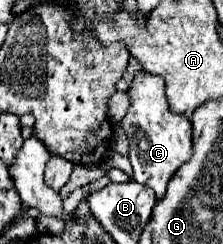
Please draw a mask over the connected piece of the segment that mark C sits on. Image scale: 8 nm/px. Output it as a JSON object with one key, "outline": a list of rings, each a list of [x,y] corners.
{"outline":[[[137,73],[135,79],[131,81],[129,89],[129,109],[127,115],[115,123],[115,131],[125,131],[129,139],[129,159],[133,165],[133,179],[137,183],[143,183],[151,187],[161,199],[165,195],[165,187],[177,167],[185,163],[191,157],[191,123],[187,115],[173,115],[167,105],[167,95],[165,95],[165,81],[159,75],[151,73]]]}

